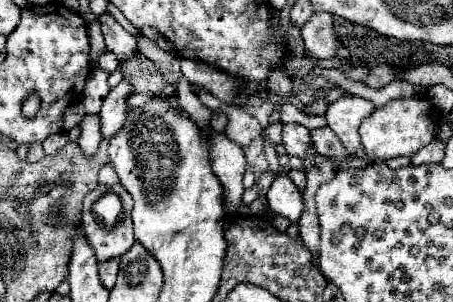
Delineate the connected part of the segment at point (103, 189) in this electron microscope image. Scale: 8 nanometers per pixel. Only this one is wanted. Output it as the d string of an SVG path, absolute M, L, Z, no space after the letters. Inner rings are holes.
M115 184L115 186L97 186L91 194L87 194L87 198L83 200L83 210L81 210L81 224L83 224L83 230L85 230L85 236L89 240L89 244L93 246L95 254L97 254L97 260L103 262L103 260L111 260L111 258L119 258L121 254L125 254L133 244L135 244L135 238L133 238L133 222L131 222L131 210L133 210L133 198L131 194L121 186L121 184ZM107 192L115 192L121 202L123 202L123 212L121 212L121 220L111 228L107 230L103 222L99 222L95 218L95 212L91 210L93 204L105 196Z

